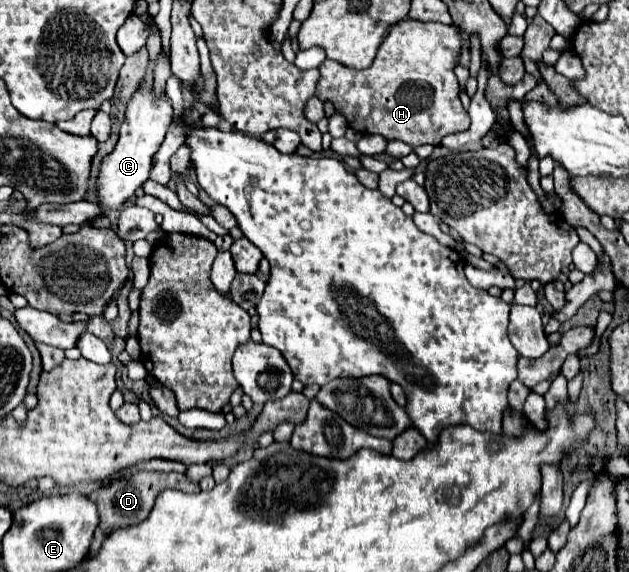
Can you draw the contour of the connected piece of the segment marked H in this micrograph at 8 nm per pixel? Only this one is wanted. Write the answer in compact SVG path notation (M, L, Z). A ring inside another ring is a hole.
M405 18L397 22L367 70L355 70L335 60L319 66L321 78L315 96L333 102L335 110L347 118L349 128L359 134L379 134L387 140L403 140L417 148L421 144L439 146L443 136L463 132L471 120L459 100L459 84L453 66L459 64L461 38L457 28L439 22Z

